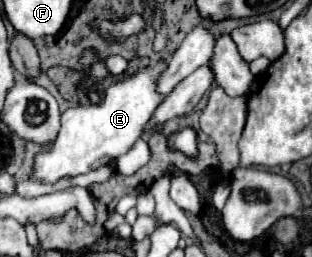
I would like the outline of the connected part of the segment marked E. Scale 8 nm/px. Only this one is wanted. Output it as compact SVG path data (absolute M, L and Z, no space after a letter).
M159 62L155 68L145 68L131 78L125 78L105 90L101 104L87 104L69 108L61 114L61 130L51 148L45 148L37 154L31 178L39 182L55 182L61 176L73 176L89 172L103 162L125 154L137 138L143 134L143 126L161 102L161 96L155 92L155 80L163 72L167 62Z

